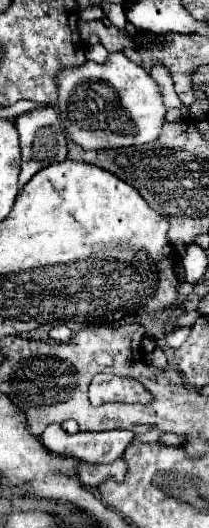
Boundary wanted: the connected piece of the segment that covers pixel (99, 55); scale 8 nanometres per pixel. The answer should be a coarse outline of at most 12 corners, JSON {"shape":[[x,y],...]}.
{"shape":[[101,44],[87,48],[87,60],[105,62],[109,52]]}

